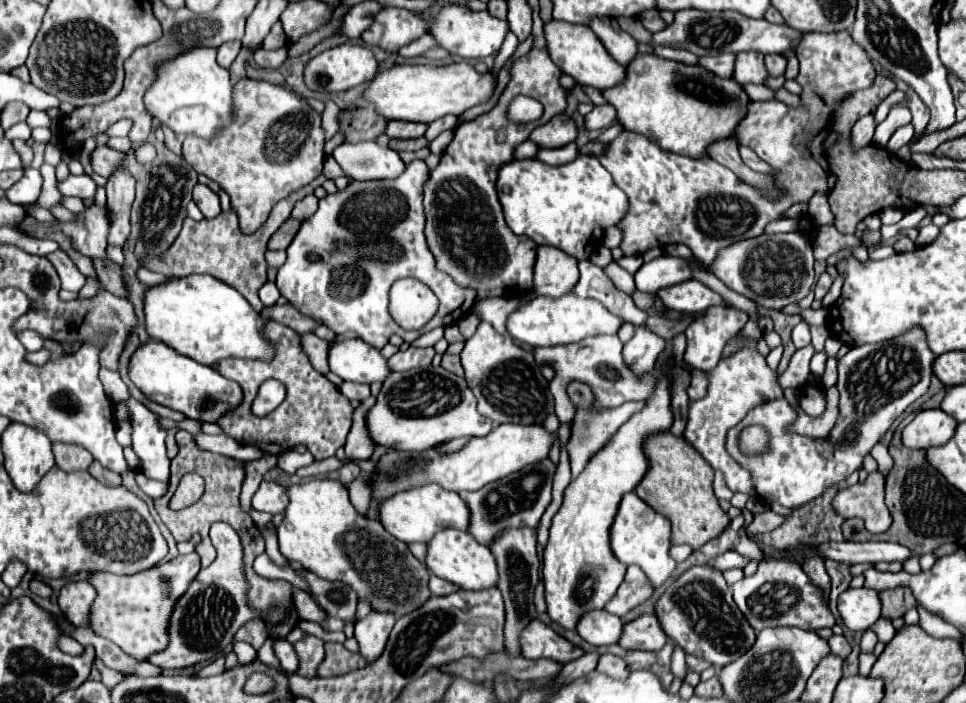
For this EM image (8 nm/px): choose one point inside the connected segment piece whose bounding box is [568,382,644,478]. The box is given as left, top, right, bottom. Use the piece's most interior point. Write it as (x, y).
(590, 430)

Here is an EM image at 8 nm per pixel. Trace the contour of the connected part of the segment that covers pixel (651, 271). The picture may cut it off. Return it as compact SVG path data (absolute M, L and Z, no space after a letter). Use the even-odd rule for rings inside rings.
M658 256L652 262L646 262L636 272L636 288L642 292L658 292L660 288L674 286L678 282L686 282L692 278L690 262L678 256Z

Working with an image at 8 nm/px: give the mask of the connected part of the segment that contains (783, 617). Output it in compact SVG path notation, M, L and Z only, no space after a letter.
M780 560L760 562L756 574L736 582L732 586L732 592L734 592L734 602L738 604L740 612L746 616L746 620L756 632L776 626L796 626L802 630L818 630L834 626L834 616L822 604L820 590L810 582L810 578L798 564Z

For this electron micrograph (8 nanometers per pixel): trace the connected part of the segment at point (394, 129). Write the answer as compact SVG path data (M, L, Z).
M390 120L386 134L388 138L420 138L426 132L426 124L418 122L404 122L404 120Z

